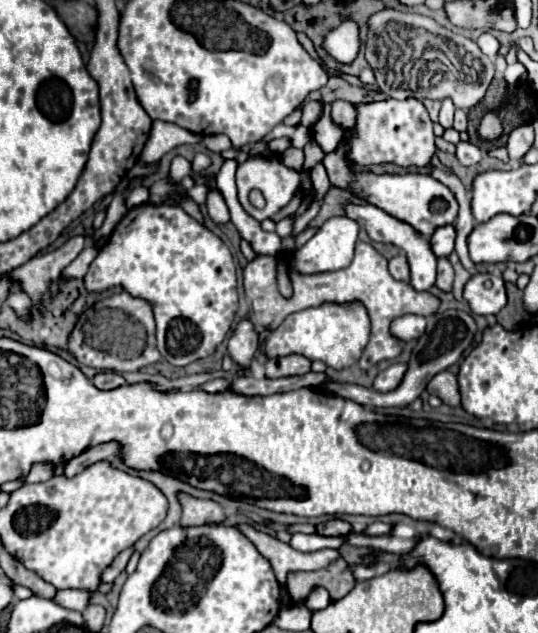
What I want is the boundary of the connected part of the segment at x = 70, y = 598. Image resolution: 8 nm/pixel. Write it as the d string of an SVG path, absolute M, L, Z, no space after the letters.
M60 590L54 598L56 604L62 604L64 608L70 608L70 610L78 610L82 612L86 606L88 606L88 600L90 600L92 594L88 592L78 592L78 590Z

